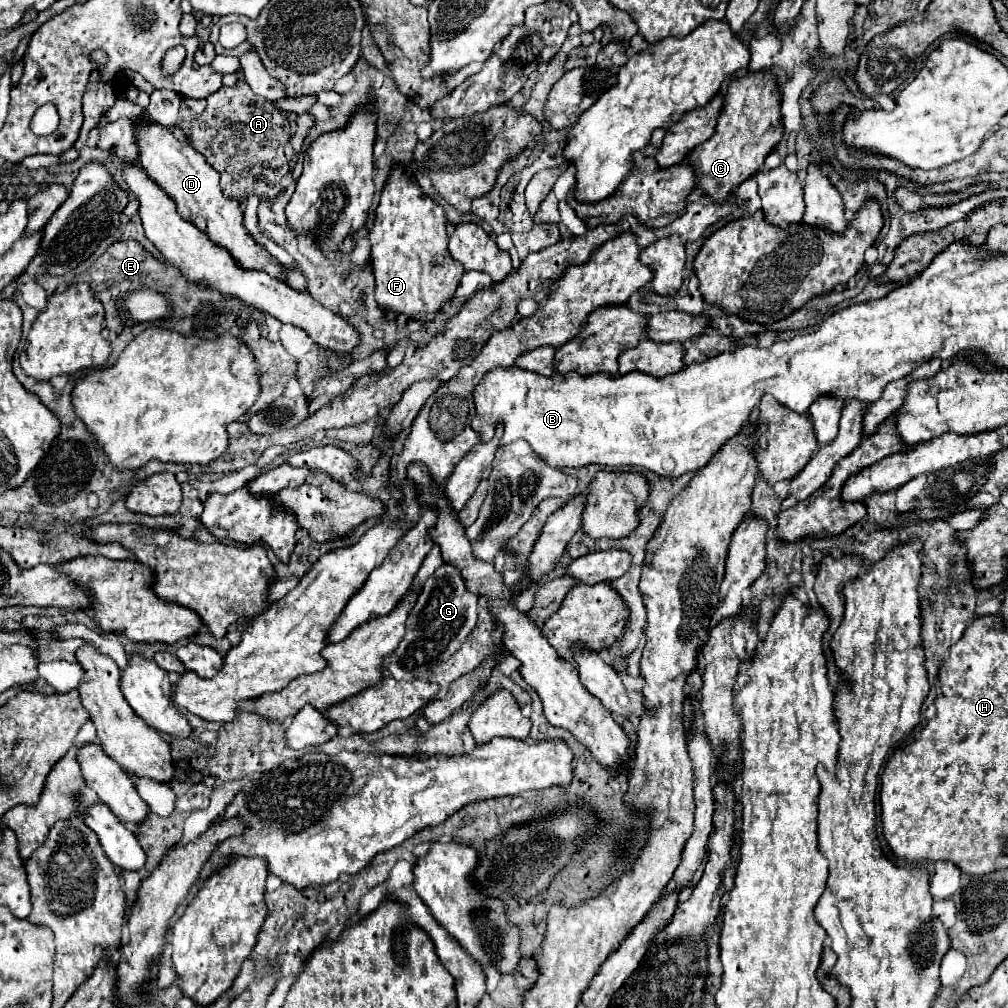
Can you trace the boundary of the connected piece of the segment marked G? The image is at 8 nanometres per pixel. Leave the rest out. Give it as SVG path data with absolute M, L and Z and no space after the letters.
M445 562L439 566L425 582L411 616L407 618L407 632L403 642L399 644L399 650L395 650L395 656L387 660L387 670L393 674L395 680L415 680L425 678L425 674L443 660L449 660L451 654L455 654L457 648L465 642L469 632L477 624L477 602L479 596L473 592L467 592L465 580L461 572Z

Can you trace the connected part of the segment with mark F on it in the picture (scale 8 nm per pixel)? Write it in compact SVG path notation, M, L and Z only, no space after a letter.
M397 166L391 170L391 176L381 192L381 202L375 210L375 224L371 228L371 266L375 274L375 300L385 312L395 312L407 320L417 320L419 312L441 312L443 306L455 296L459 280L463 276L463 266L451 258L447 250L447 232L445 232L445 212L429 196L421 192L413 178L407 178L405 172Z

